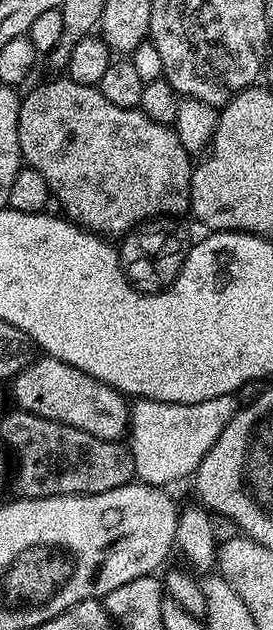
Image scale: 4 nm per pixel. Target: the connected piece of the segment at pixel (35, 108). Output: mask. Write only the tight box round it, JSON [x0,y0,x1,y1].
[18,75,194,235]

